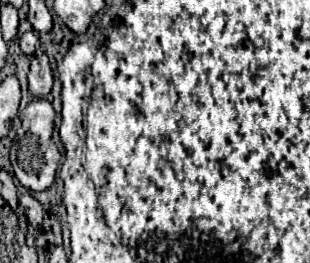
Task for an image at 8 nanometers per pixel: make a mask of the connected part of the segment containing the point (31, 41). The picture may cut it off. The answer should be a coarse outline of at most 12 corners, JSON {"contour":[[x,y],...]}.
{"contour":[[24,32],[20,50],[26,56],[34,56],[40,48],[38,34]]}

